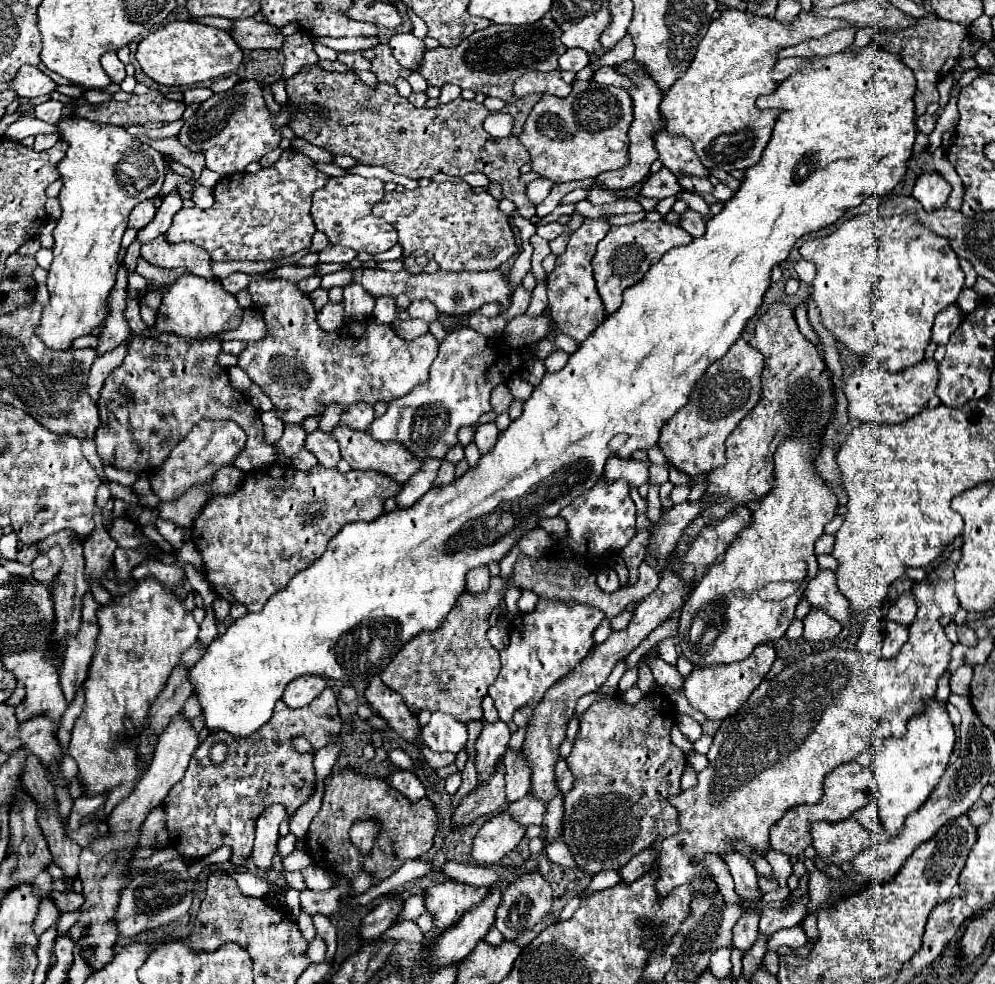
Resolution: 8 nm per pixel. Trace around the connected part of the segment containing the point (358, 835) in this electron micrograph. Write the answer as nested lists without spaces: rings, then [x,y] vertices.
[[[364,820],[364,822],[356,822],[350,830],[352,842],[356,844],[356,848],[360,848],[360,852],[368,852],[374,846],[376,834],[380,830],[380,824],[376,820]]]

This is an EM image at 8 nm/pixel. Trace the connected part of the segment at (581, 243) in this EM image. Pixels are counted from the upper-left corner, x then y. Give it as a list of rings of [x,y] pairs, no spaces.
[[[606,216],[586,220],[568,240],[568,248],[562,256],[556,258],[556,268],[548,276],[548,302],[550,302],[550,318],[556,322],[558,330],[566,336],[584,342],[606,318],[606,310],[602,298],[596,290],[594,274],[592,274],[592,256],[596,254],[596,244],[608,234],[610,226]]]

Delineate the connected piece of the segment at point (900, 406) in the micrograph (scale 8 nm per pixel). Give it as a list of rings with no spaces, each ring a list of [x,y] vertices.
[[[922,360],[896,374],[890,374],[876,362],[864,362],[854,370],[850,380],[846,382],[848,414],[852,420],[860,422],[904,422],[916,416],[922,408],[926,408],[928,400],[934,396],[938,378],[938,364],[934,360]]]

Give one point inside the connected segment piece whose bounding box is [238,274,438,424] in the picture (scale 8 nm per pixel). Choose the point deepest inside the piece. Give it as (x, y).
(302, 369)

